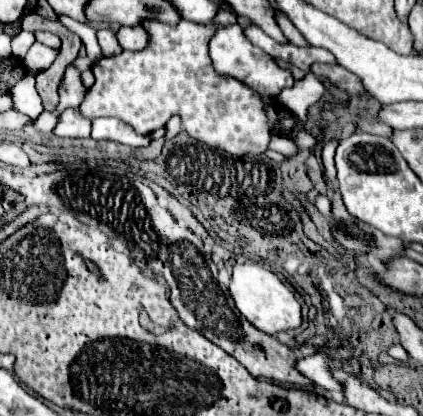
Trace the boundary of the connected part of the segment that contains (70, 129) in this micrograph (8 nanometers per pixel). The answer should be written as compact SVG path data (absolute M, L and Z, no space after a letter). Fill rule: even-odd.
M70 108L60 116L60 122L54 128L56 136L70 136L70 138L90 138L92 122L84 118L78 108Z

